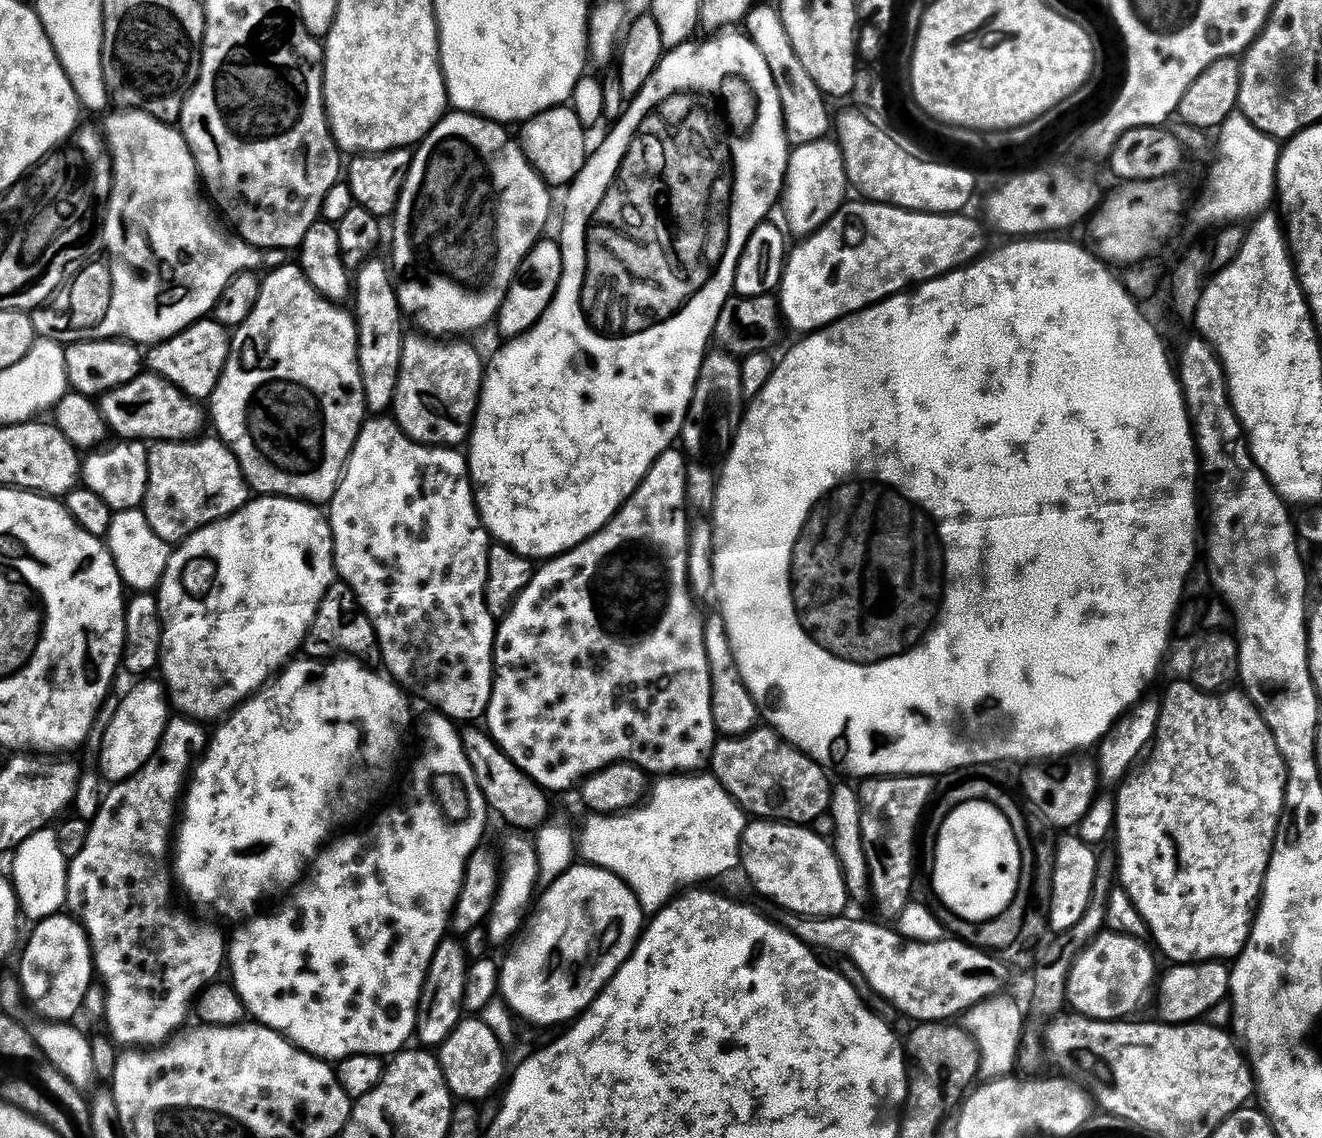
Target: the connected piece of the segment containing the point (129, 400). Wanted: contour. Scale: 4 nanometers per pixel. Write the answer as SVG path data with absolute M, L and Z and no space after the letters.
M141 374L131 382L112 392L105 392L99 401L100 411L104 413L109 429L124 440L159 442L162 440L191 440L199 437L206 424L206 412L199 403L175 388L162 376Z

